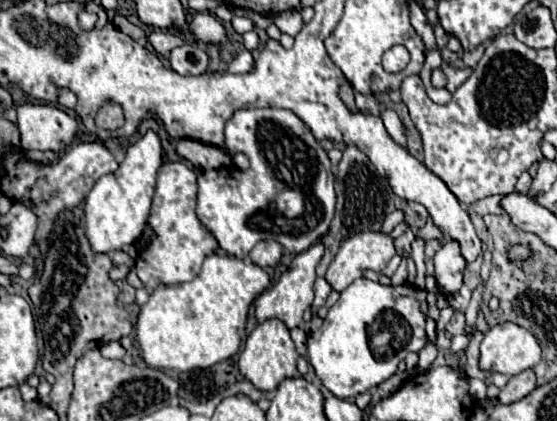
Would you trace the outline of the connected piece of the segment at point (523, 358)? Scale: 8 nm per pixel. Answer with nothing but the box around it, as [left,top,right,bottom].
[479,322,541,376]

